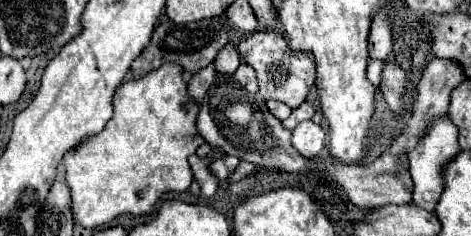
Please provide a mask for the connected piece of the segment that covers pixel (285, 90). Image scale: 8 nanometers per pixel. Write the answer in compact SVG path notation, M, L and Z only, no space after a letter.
M258 30L238 44L238 52L246 60L246 64L250 64L256 70L260 84L258 96L262 100L278 100L288 104L290 108L296 108L306 100L310 88L316 82L316 64L312 54L296 54L288 46L282 32Z

